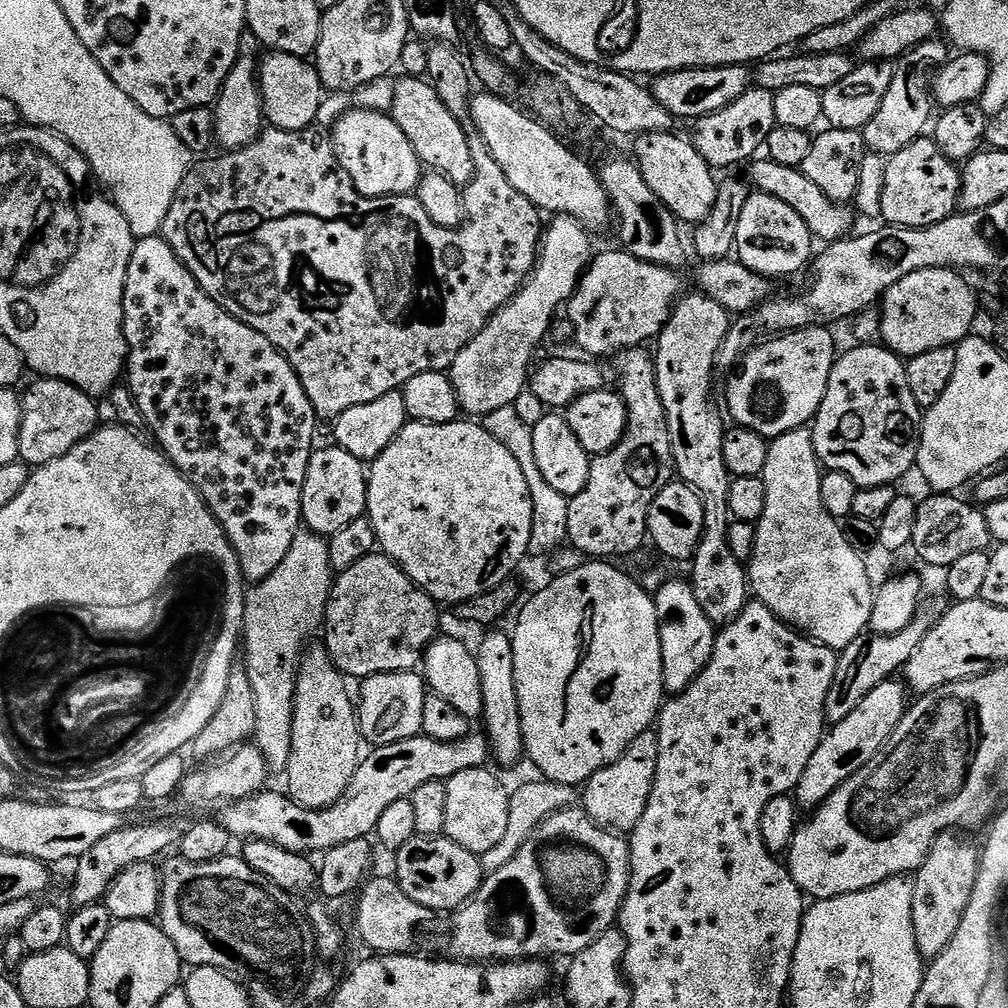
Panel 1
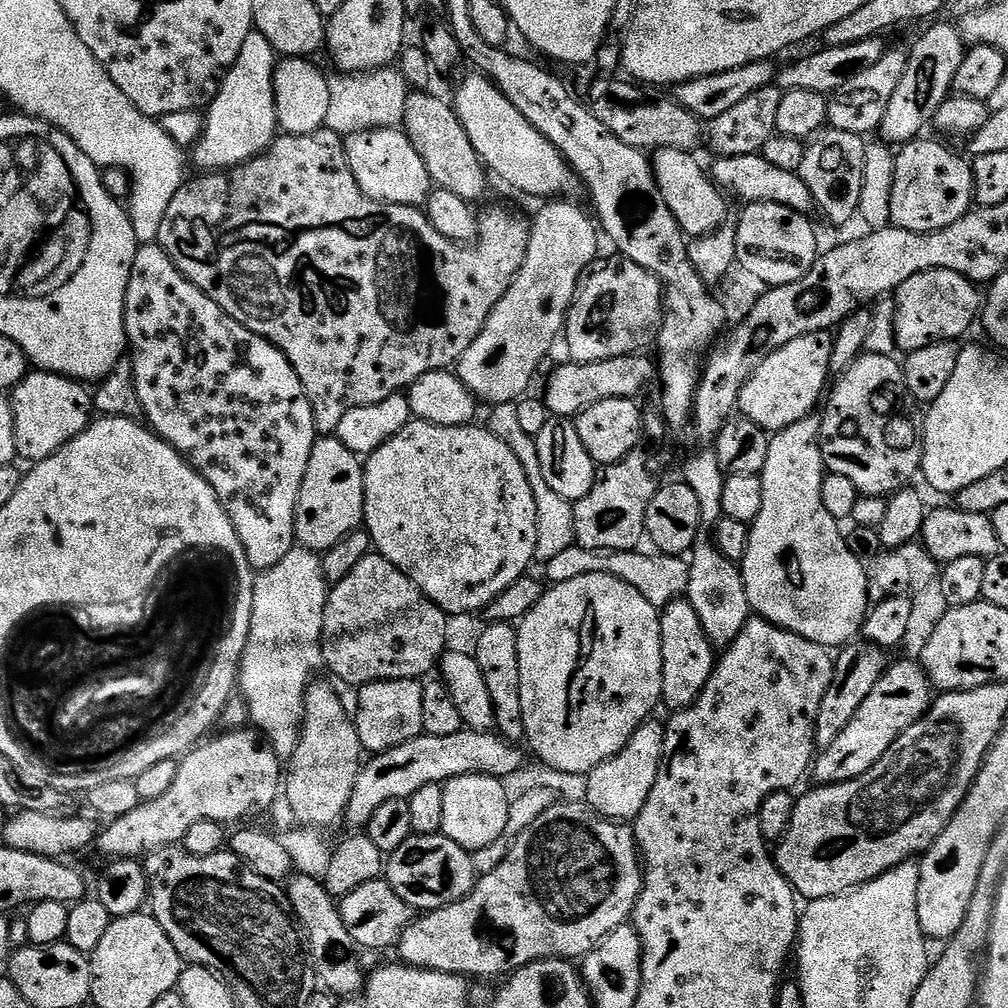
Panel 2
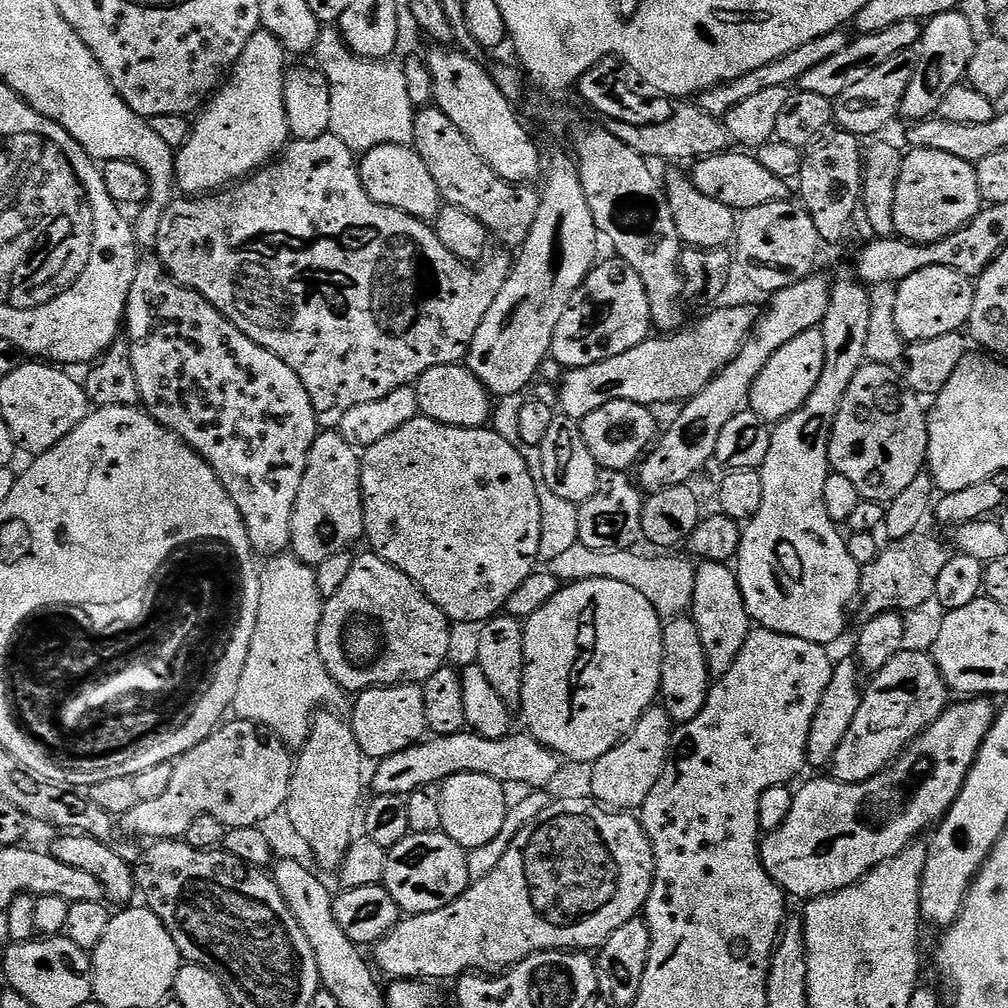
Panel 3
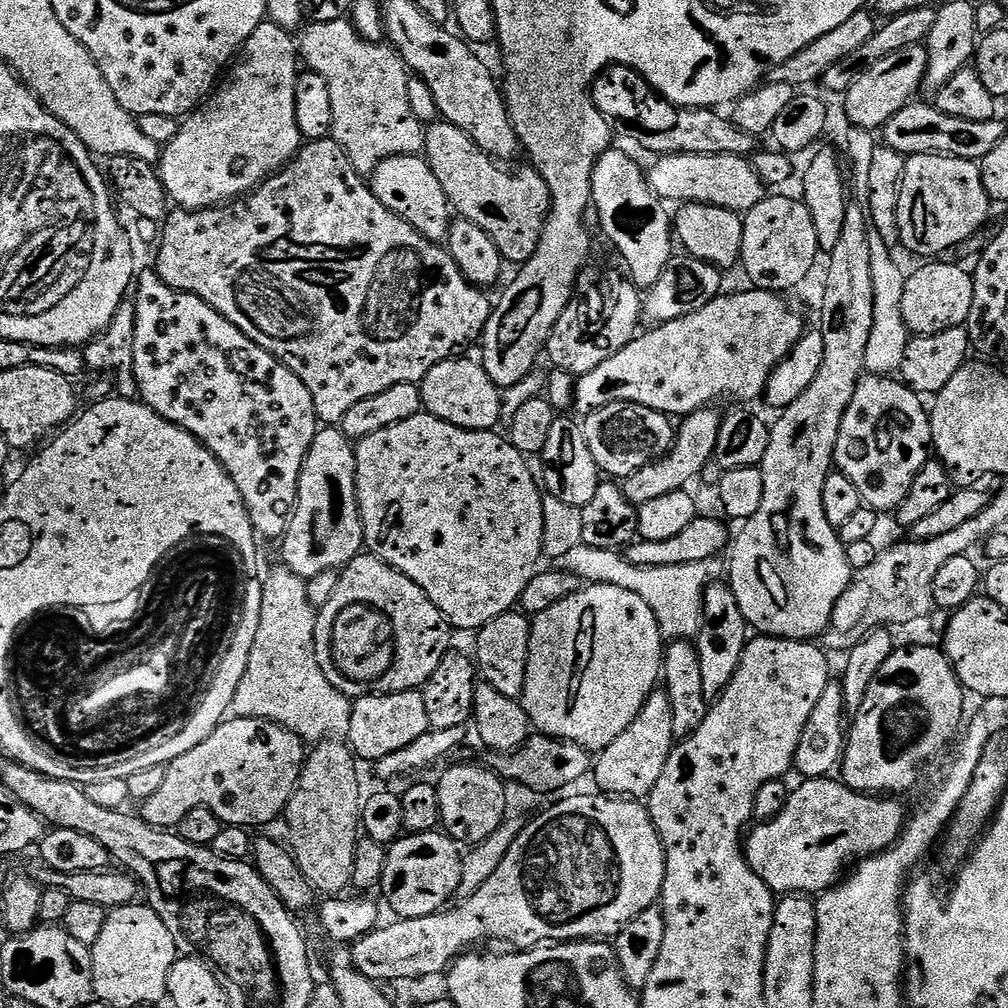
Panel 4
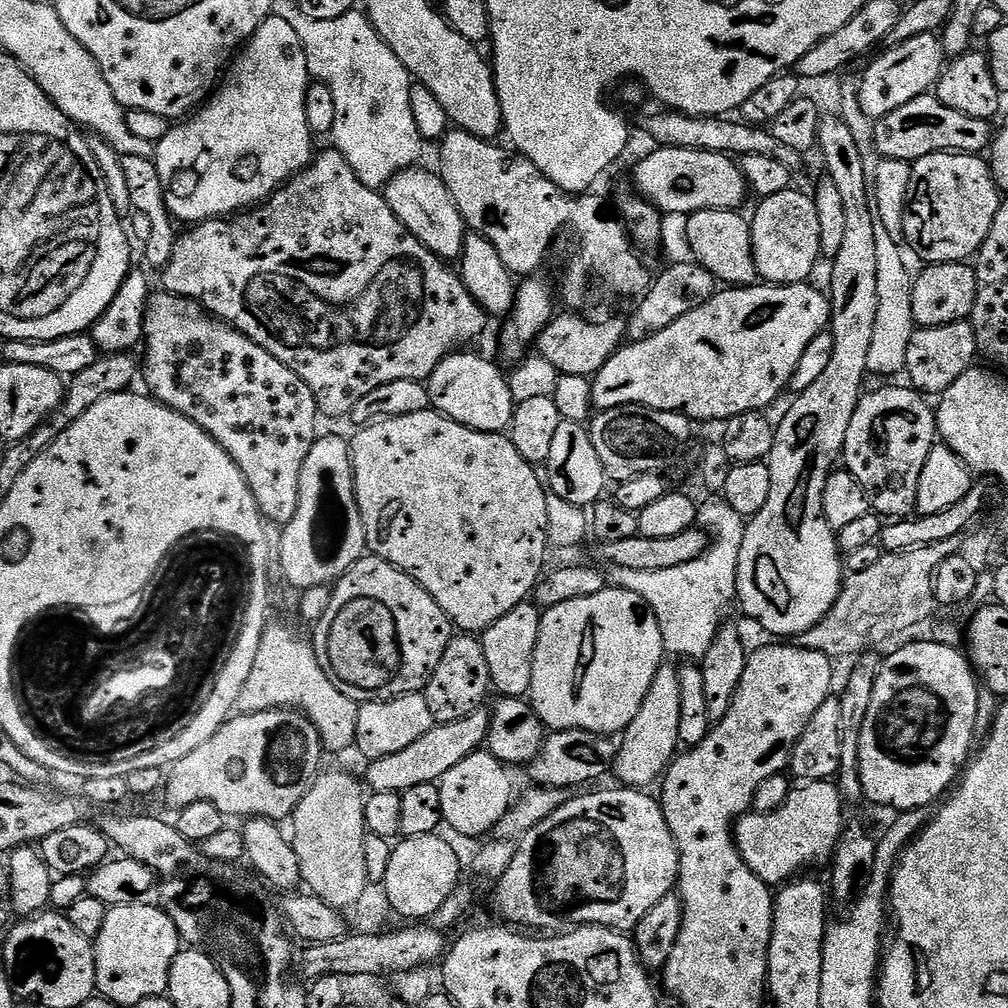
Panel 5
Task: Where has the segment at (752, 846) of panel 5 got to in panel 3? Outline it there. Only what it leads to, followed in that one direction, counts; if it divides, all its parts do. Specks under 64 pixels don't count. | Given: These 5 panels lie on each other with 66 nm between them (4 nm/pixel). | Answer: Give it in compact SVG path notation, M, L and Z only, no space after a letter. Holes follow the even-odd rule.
M964 698L959 702L961 704L949 703L942 715L877 776L869 776L855 784L843 784L841 780L825 778L812 780L800 789L797 787L790 814L786 814L786 822L782 822L776 832L767 833L760 846L760 861L772 881L783 888L789 897L797 896L801 902L828 896L831 892L857 884L870 870L902 854L902 850L909 848L917 838L923 837L920 835L928 827L931 829L939 825L958 798L978 750L996 721L997 709L994 704L992 708L991 699Z

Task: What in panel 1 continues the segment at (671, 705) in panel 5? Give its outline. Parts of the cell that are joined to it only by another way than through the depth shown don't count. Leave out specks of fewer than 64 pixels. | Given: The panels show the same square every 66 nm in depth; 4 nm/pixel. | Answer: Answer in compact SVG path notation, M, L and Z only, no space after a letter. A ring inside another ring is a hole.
M649 730L638 734L634 742L610 766L598 770L588 779L582 788L582 807L584 813L595 824L600 824L617 834L631 833L638 826L642 814L646 814L646 802L650 802L650 794L654 786L654 774L658 762L658 738L655 731Z

